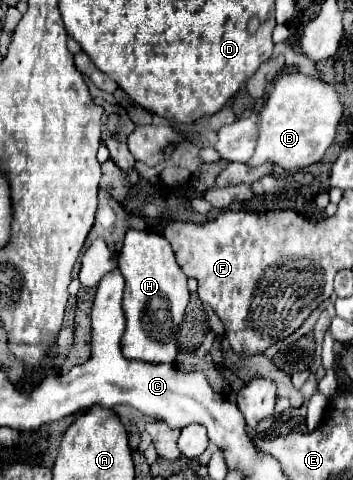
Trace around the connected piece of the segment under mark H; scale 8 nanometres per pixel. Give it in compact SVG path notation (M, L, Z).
M134 229L128 231L122 253L118 257L118 269L126 279L122 301L122 309L126 315L126 329L122 335L122 355L126 359L146 363L174 363L178 353L174 335L178 331L178 323L184 317L190 293L186 287L186 275L176 265L172 247L168 245L166 237Z

